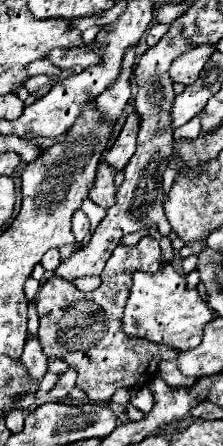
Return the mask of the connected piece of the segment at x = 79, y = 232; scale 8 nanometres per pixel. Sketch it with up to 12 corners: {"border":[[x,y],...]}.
{"border":[[82,210],[72,218],[76,242],[90,232],[90,222]]}

